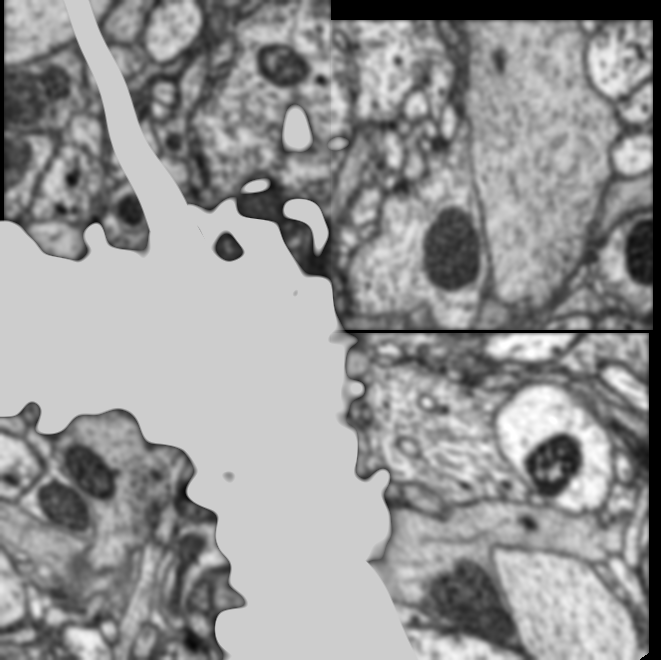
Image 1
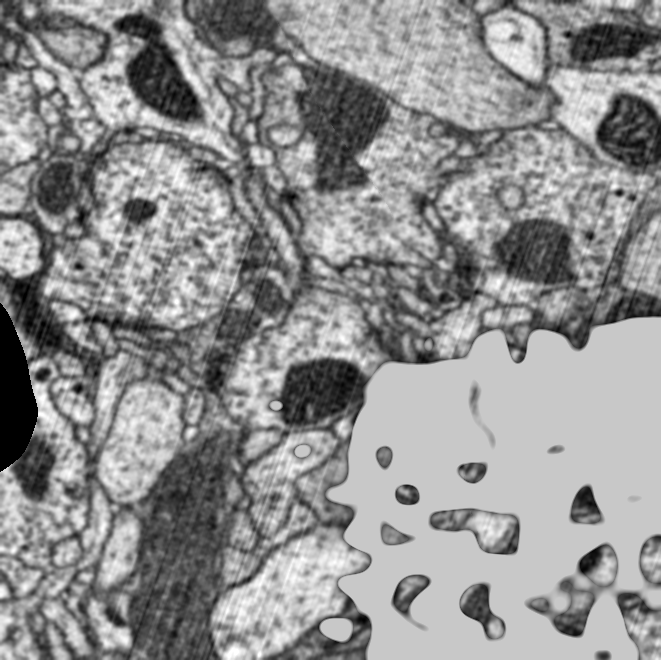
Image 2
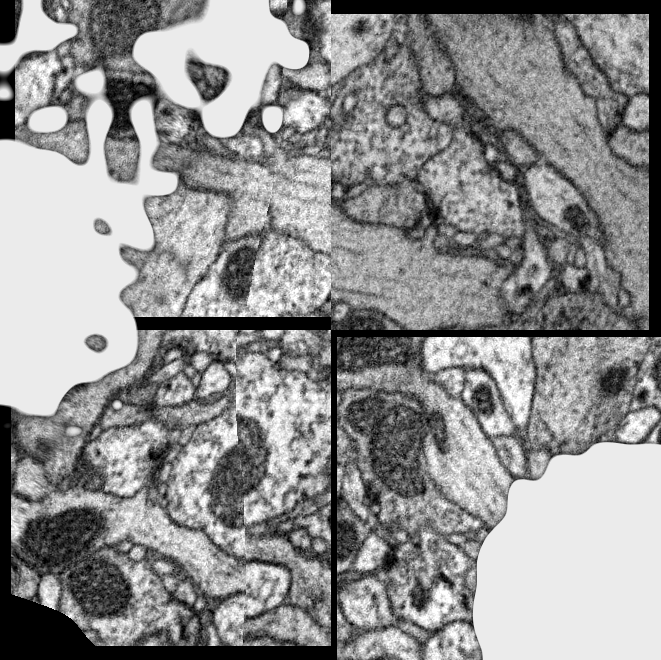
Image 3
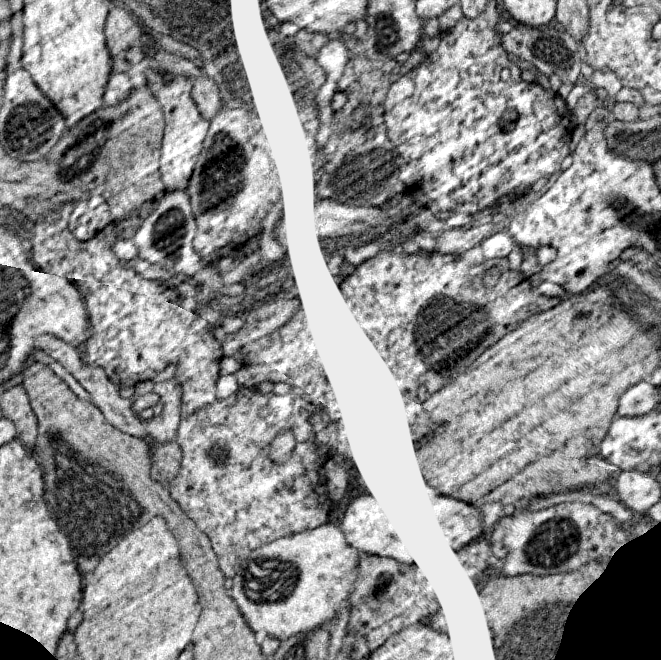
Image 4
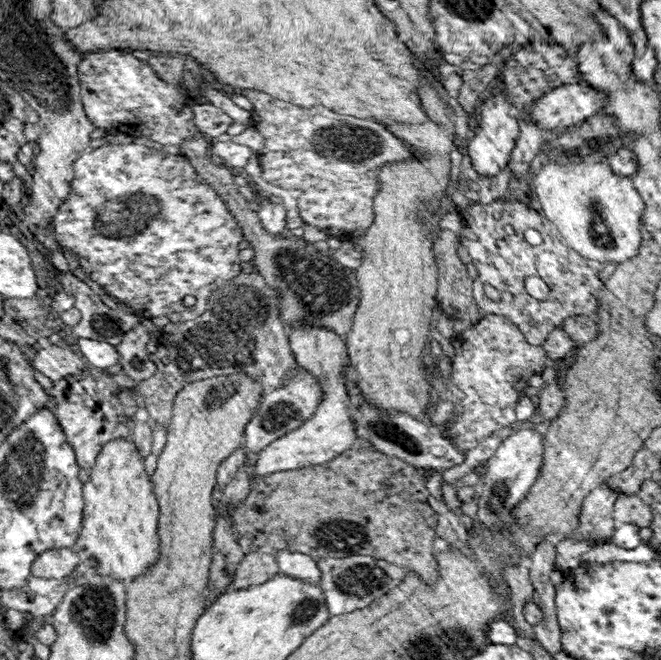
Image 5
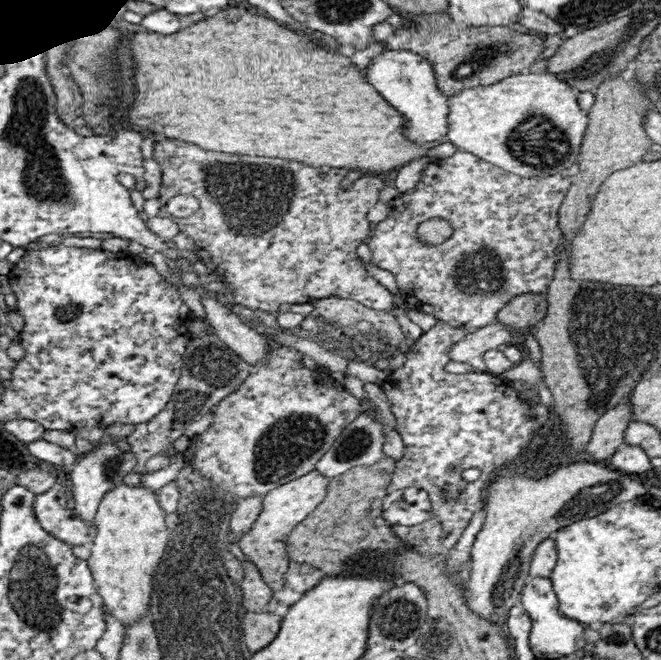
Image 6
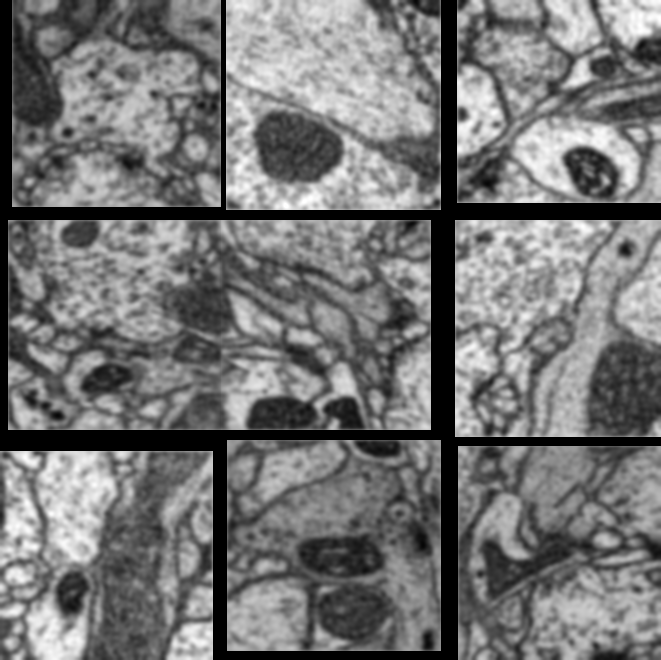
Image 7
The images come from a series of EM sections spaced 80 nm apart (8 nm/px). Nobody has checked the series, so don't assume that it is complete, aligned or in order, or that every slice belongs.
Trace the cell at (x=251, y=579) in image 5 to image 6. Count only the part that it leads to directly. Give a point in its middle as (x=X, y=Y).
(x=260, y=628)

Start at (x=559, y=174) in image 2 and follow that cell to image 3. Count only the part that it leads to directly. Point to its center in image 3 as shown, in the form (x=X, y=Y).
(x=364, y=146)

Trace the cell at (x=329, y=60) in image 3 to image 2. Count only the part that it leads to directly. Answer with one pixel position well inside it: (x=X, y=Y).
(x=631, y=120)

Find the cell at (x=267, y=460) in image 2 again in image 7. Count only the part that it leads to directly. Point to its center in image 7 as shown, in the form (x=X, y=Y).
(x=280, y=471)

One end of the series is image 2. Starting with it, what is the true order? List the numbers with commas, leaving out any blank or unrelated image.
2, 6, 4, 7, 1, 5, 3

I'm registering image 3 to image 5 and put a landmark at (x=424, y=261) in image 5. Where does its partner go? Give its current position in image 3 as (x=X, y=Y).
(x=362, y=240)

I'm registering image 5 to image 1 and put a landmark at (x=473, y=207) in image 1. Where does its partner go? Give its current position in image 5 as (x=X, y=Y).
(x=315, y=115)

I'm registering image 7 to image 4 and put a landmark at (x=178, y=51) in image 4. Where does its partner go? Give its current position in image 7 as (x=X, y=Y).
(x=187, y=537)

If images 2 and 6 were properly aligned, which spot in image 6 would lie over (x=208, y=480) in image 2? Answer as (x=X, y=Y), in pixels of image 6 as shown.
(x=203, y=558)

